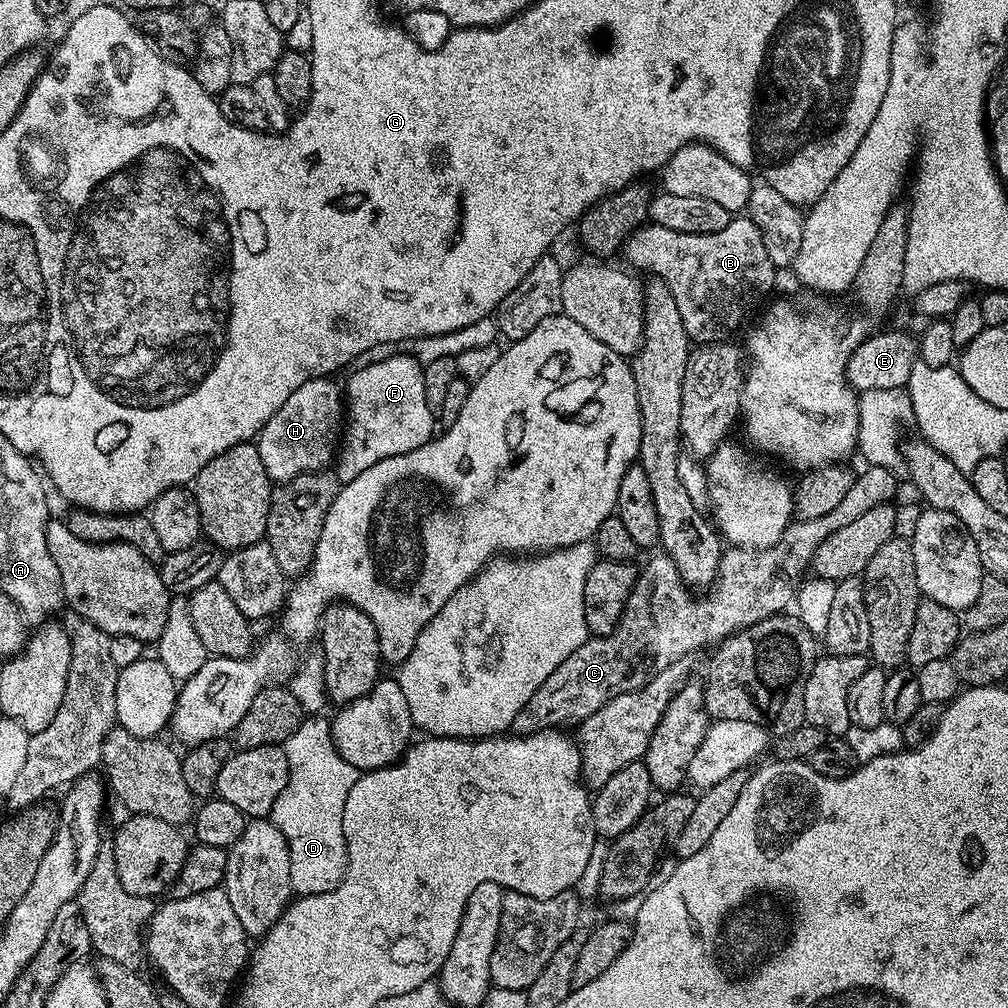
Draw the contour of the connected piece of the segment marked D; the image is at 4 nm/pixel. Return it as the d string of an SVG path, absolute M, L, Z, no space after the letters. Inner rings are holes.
M320 714L309 715L300 723L298 730L294 730L294 734L290 734L290 738L284 741L282 747L288 763L288 781L286 782L286 790L282 790L282 794L278 794L278 802L274 802L270 813L272 824L286 838L286 846L290 854L290 882L292 883L293 893L297 897L326 894L330 890L334 890L344 880L344 872L348 868L348 850L344 842L344 811L346 810L346 794L350 794L350 786L354 786L358 770L354 766L350 766L350 762L346 762L346 758L342 758L342 754L338 754L336 744L332 740L332 725L327 719L323 720L324 718Z

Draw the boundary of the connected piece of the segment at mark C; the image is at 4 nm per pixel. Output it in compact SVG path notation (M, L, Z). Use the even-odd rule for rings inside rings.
M871 466L865 467L864 470L864 473L861 471L857 475L854 486L850 486L846 498L842 498L842 502L838 502L838 506L834 506L830 514L822 514L822 518L809 520L793 519L774 546L759 550L729 547L721 555L720 570L710 588L712 593L702 597L701 600L695 600L691 596L693 593L689 585L684 583L684 579L678 574L669 556L657 554L650 557L645 562L644 568L642 564L639 569L632 593L628 595L628 603L625 604L614 631L609 636L592 636L582 646L578 646L578 650L574 650L574 654L570 654L570 658L566 658L566 662L562 662L562 666L558 666L558 670L554 670L554 674L550 674L550 678L546 678L546 682L538 686L538 690L534 690L530 702L526 702L516 711L511 731L521 736L529 736L535 732L560 730L568 726L564 724L579 725L581 720L590 718L594 710L602 710L606 702L618 698L618 694L626 694L630 690L638 690L646 686L650 678L654 678L659 672L666 670L666 666L678 662L682 657L696 654L699 648L704 648L707 644L719 645L728 636L735 636L737 632L752 624L762 622L771 616L781 615L787 609L784 607L793 603L805 579L804 571L806 573L809 571L818 546L822 546L822 542L826 542L830 534L842 530L842 526L850 526L850 522L856 521L861 514L866 514L866 510L879 504L887 504L893 499L892 495L896 492L894 472Z

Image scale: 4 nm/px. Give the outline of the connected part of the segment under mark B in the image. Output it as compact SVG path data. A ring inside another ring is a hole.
M734 218L726 230L714 234L682 234L678 230L666 230L666 226L648 222L628 237L622 256L633 264L633 269L652 272L648 274L667 285L674 302L678 302L678 314L682 314L682 326L686 326L689 341L696 346L727 341L731 337L728 335L747 318L748 311L775 286L778 276L778 269L774 262L770 262L770 254L766 254L762 230L758 230L758 226L747 218Z

